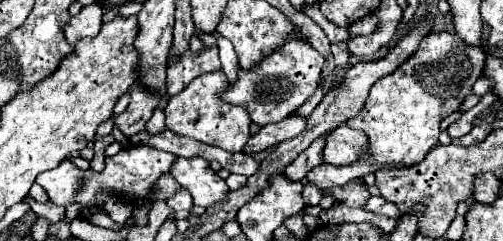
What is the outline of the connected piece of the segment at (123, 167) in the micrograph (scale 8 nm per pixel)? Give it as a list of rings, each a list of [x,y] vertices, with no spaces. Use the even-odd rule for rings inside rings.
[[[129,146],[129,148],[123,148],[119,154],[107,158],[105,168],[101,172],[95,172],[91,168],[79,170],[71,160],[63,160],[57,168],[41,172],[37,178],[37,184],[45,188],[45,192],[49,194],[49,200],[57,206],[67,208],[71,204],[79,204],[81,206],[79,218],[89,220],[91,214],[103,210],[103,202],[97,200],[99,194],[117,192],[121,200],[125,200],[125,202],[131,200],[131,206],[135,206],[135,208],[149,204],[159,176],[167,174],[169,168],[173,166],[173,162],[175,162],[175,154],[171,154],[171,152],[157,150],[153,146]],[[143,168],[147,172],[141,172]]]

